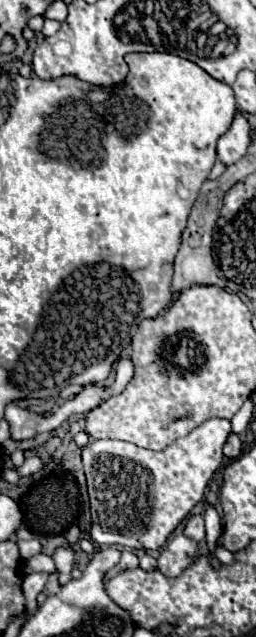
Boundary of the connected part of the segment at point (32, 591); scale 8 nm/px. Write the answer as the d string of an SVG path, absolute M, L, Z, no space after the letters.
M31 573L23 581L23 595L27 601L27 611L31 615L37 611L37 595L43 591L47 577L49 577L47 573Z

